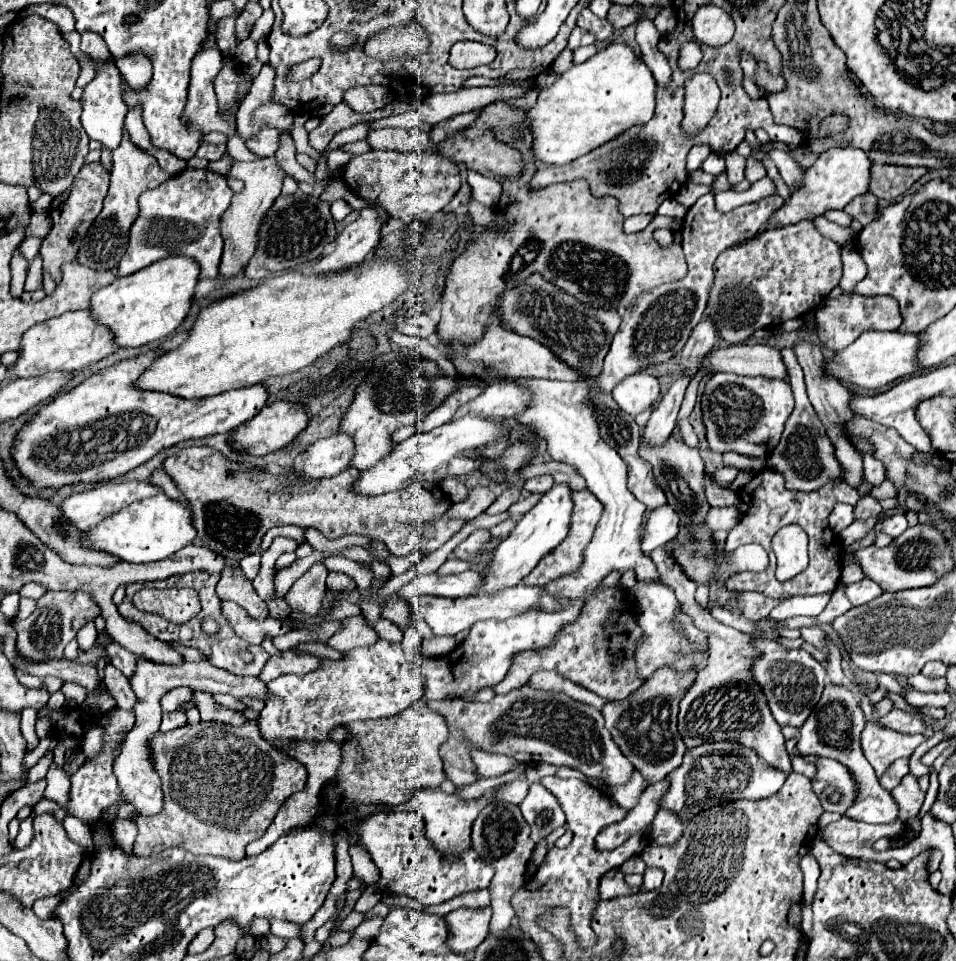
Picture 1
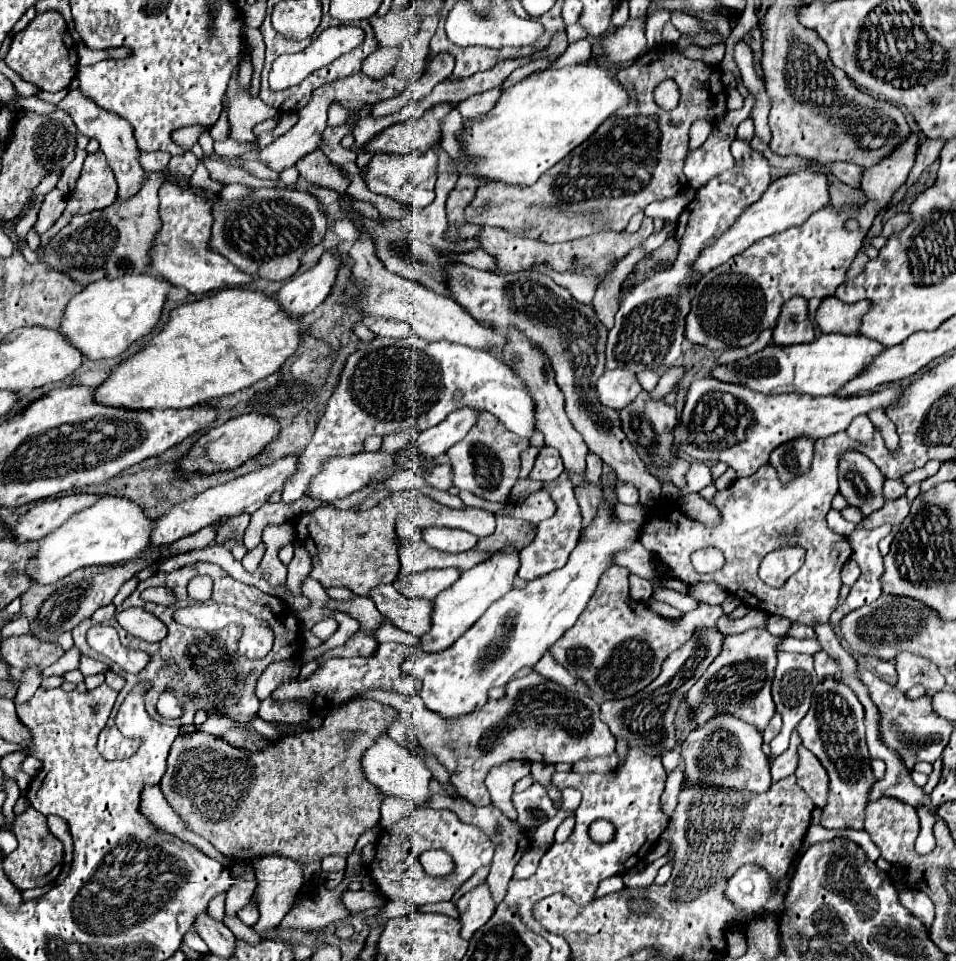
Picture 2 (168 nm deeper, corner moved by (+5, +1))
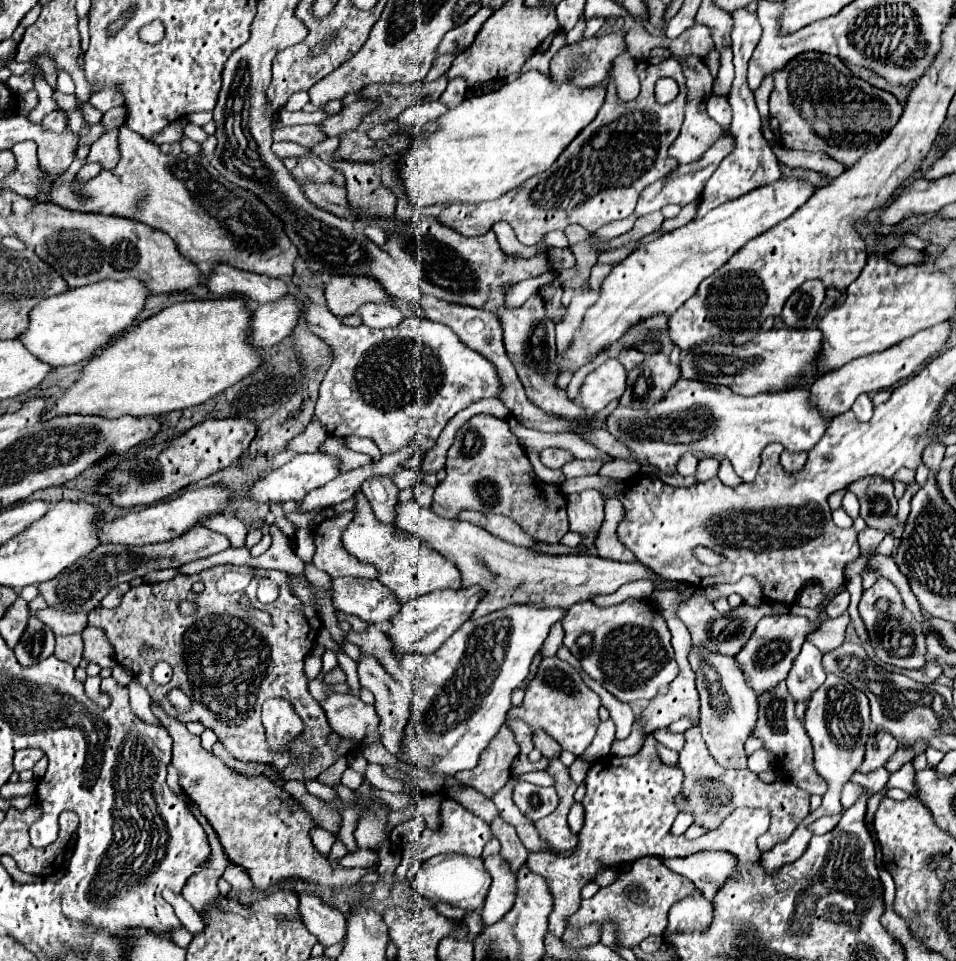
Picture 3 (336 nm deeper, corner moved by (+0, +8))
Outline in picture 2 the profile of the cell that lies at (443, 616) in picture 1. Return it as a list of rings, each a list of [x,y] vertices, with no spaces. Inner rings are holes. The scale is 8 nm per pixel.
[[[379,585],[369,591],[381,615],[387,615],[395,627],[405,629],[413,635],[423,635],[431,625],[431,601],[429,599],[407,599],[399,595],[393,585]]]

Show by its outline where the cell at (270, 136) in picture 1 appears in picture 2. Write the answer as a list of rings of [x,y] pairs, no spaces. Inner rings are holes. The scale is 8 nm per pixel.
[[[231,139],[223,143],[215,143],[215,153],[221,157],[243,157],[253,151],[257,151],[257,147],[239,147],[239,143],[231,143]]]

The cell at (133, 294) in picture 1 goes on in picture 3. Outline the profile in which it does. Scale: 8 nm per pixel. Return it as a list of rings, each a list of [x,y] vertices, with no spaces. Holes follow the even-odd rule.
[[[126,278],[120,282],[102,280],[74,288],[42,300],[36,308],[32,308],[28,330],[22,332],[18,340],[28,348],[28,352],[32,352],[32,356],[44,360],[46,364],[52,364],[54,368],[78,364],[92,358],[96,350],[132,326],[138,312],[142,312],[146,298],[148,290],[136,278]]]

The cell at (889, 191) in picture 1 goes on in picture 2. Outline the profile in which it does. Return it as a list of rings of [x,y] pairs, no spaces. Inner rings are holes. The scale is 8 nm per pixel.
[[[833,163],[831,165],[831,173],[841,181],[841,183],[847,183],[851,187],[861,187],[861,177],[863,177],[863,171],[865,167],[859,167],[859,165],[853,165],[853,163]]]

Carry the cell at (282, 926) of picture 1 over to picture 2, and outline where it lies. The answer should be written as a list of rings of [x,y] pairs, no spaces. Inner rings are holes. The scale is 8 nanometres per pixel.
[[[265,855],[265,857],[255,857],[251,861],[251,867],[257,871],[257,891],[259,891],[259,921],[251,927],[257,933],[267,933],[267,929],[273,929],[279,925],[279,921],[287,915],[293,897],[298,893],[303,879],[305,879],[305,863],[291,859],[291,857],[281,857],[281,855]]]

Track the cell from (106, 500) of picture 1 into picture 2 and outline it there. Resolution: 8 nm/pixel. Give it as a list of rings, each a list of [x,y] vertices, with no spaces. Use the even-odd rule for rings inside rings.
[[[71,493],[71,495],[61,495],[61,497],[57,495],[45,499],[23,515],[23,519],[13,527],[13,535],[17,537],[17,541],[41,539],[43,535],[55,531],[55,527],[61,527],[71,515],[91,507],[91,503],[95,503],[95,499],[101,497],[103,495]]]

